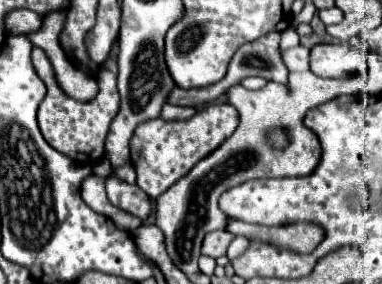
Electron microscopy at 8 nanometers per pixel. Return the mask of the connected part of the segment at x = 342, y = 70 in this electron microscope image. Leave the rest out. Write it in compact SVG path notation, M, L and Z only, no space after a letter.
M316 44L310 50L310 70L320 78L364 74L366 60L350 44Z

